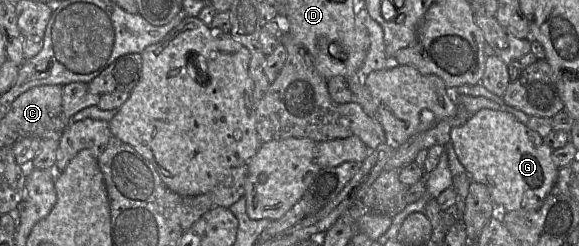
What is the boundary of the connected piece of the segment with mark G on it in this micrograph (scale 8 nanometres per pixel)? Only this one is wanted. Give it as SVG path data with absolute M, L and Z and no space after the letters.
M481 109L449 133L454 153L472 181L486 186L500 211L536 210L551 191L558 174L552 150L542 137L503 110Z

